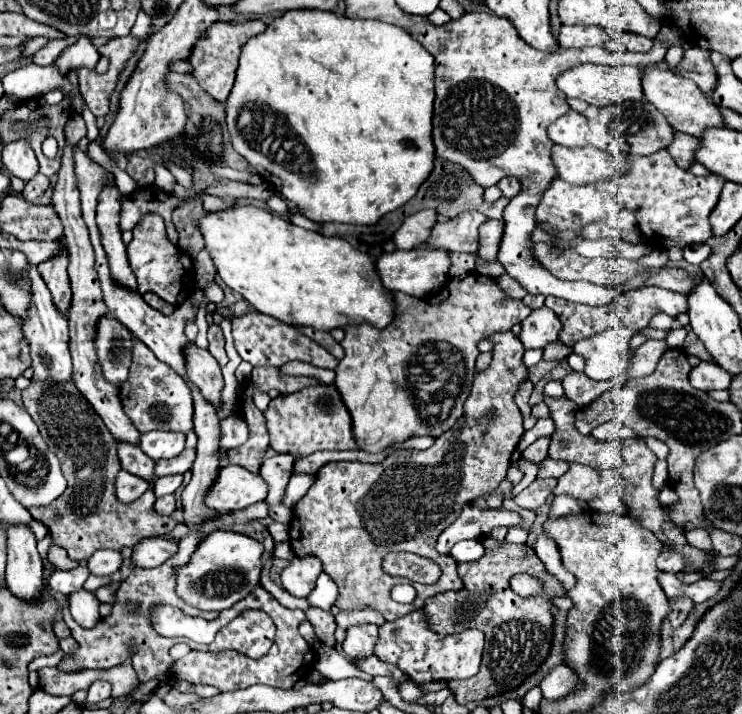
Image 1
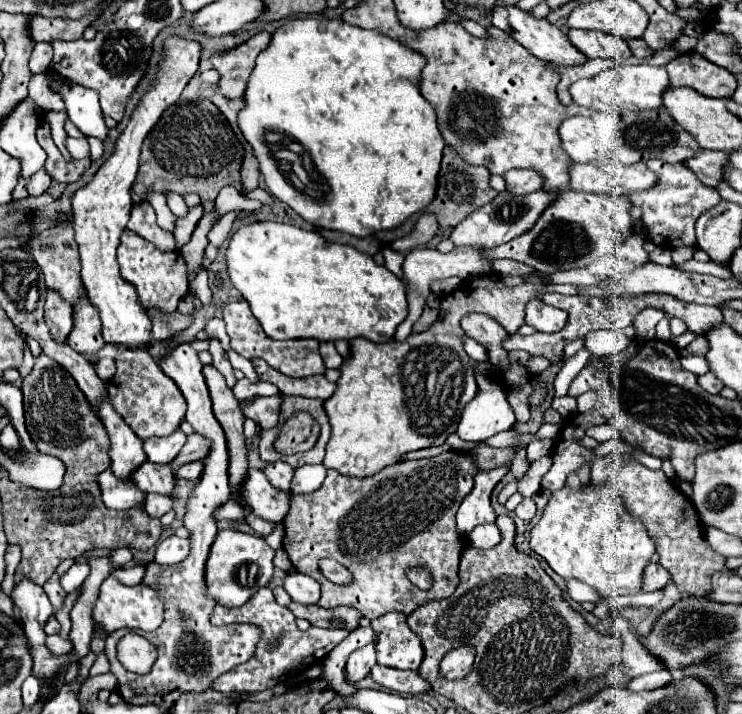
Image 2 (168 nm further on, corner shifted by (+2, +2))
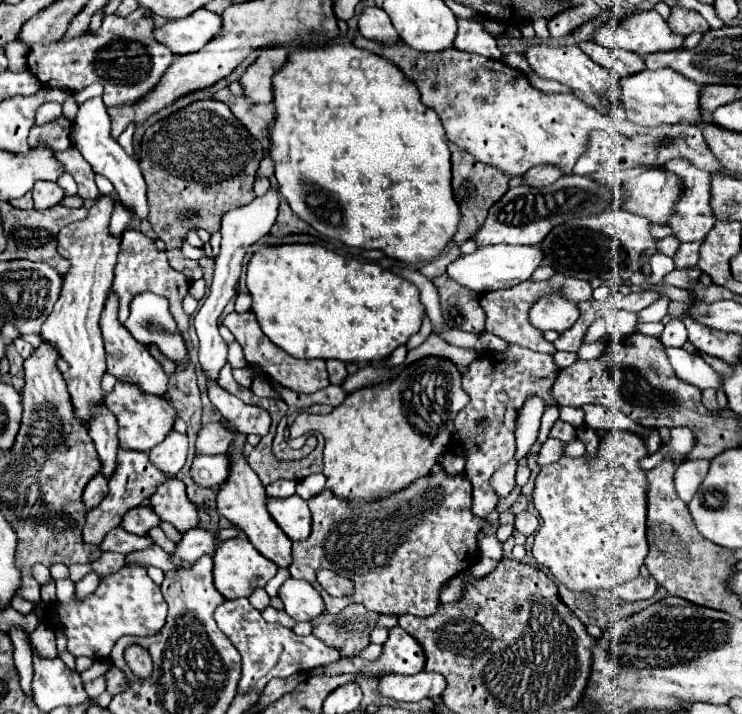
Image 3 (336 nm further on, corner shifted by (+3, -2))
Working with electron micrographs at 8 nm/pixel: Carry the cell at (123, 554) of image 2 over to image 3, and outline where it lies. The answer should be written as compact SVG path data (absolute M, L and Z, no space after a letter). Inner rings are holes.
M151 545L143 551L133 551L127 555L127 563L141 563L141 565L153 565L159 567L161 571L173 571L175 565L169 559L169 555L159 547L159 545Z

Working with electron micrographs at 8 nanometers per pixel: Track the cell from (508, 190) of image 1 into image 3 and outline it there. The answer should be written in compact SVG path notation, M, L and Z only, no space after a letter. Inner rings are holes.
M537 165L537 167L529 169L523 179L531 187L547 187L553 181L557 181L561 175L563 175L561 169L557 169L555 165Z

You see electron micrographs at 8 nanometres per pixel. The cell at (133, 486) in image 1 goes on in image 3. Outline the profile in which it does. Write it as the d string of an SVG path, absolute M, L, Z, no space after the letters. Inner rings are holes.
M97 473L97 475L89 481L89 485L85 487L85 493L83 493L85 507L87 507L87 509L97 507L97 505L103 501L105 495L107 495L107 479L105 479L101 473Z

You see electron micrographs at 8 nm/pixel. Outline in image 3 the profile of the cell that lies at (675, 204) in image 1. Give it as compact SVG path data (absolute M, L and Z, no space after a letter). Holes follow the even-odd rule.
M671 159L665 163L665 169L673 171L679 179L683 179L683 185L685 185L685 191L675 205L675 215L671 217L669 227L675 231L675 237L679 237L681 241L703 241L705 233L709 233L709 229L715 225L715 217L713 217L713 211L709 207L709 199L711 199L709 177L711 175L707 171L695 167L687 159Z

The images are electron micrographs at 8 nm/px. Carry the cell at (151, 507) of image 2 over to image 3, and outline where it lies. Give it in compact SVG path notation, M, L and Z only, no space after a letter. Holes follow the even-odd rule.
M141 505L141 507L131 509L131 511L123 517L121 527L123 527L127 533L133 533L133 535L147 535L149 529L157 527L159 523L161 523L161 521L159 521L159 517L155 515L155 511Z

